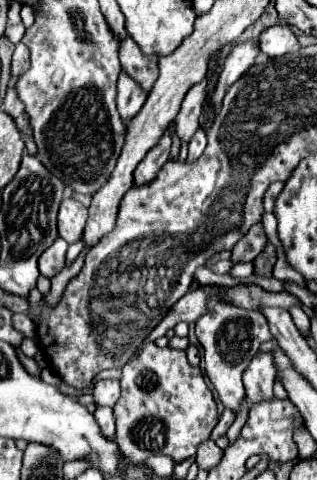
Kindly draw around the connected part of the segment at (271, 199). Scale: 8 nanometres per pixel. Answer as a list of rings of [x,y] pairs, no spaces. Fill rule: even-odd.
[[[274,182],[272,183],[264,195],[263,206],[265,212],[273,212],[274,203],[277,199],[279,193],[284,187],[284,182]]]

